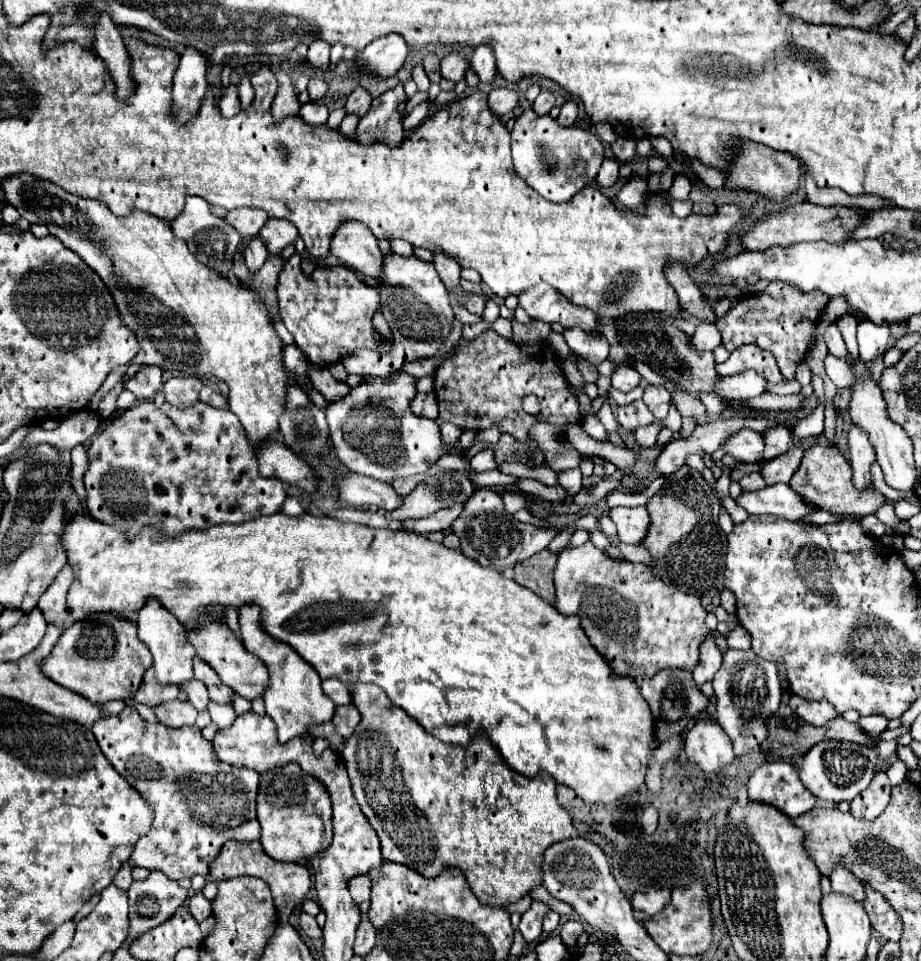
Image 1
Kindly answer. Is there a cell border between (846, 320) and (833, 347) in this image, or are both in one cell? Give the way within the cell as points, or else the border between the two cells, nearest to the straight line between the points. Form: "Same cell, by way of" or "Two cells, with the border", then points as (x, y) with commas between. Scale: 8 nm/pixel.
Two cells, with the border (833, 323), (837, 324), (837, 328), (841, 331), (843, 340), (845, 341), (849, 353), (849, 357)

